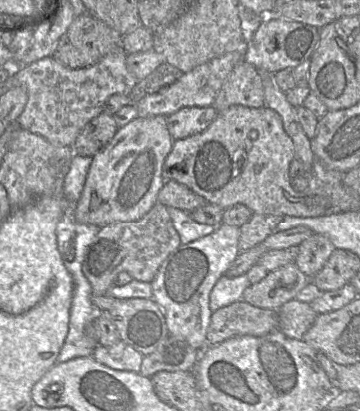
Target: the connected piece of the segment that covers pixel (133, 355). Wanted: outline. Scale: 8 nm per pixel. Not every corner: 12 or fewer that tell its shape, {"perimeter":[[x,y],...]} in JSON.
{"perimeter":[[121,340],[92,356],[111,369],[140,373],[144,358]]}

